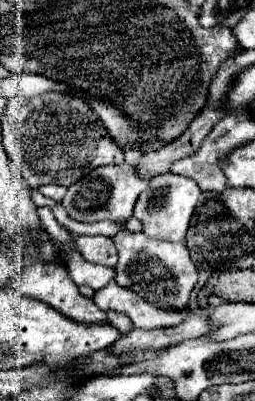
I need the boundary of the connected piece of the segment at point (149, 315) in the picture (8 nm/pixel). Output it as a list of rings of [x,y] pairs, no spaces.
[[[115,281],[95,291],[93,301],[101,311],[111,309],[115,313],[127,315],[137,329],[163,329],[169,325],[177,325],[181,319],[191,315],[189,309],[179,311],[179,313],[163,313],[161,309],[155,309],[155,305],[151,307],[151,303],[131,293],[131,289],[123,289]]]

